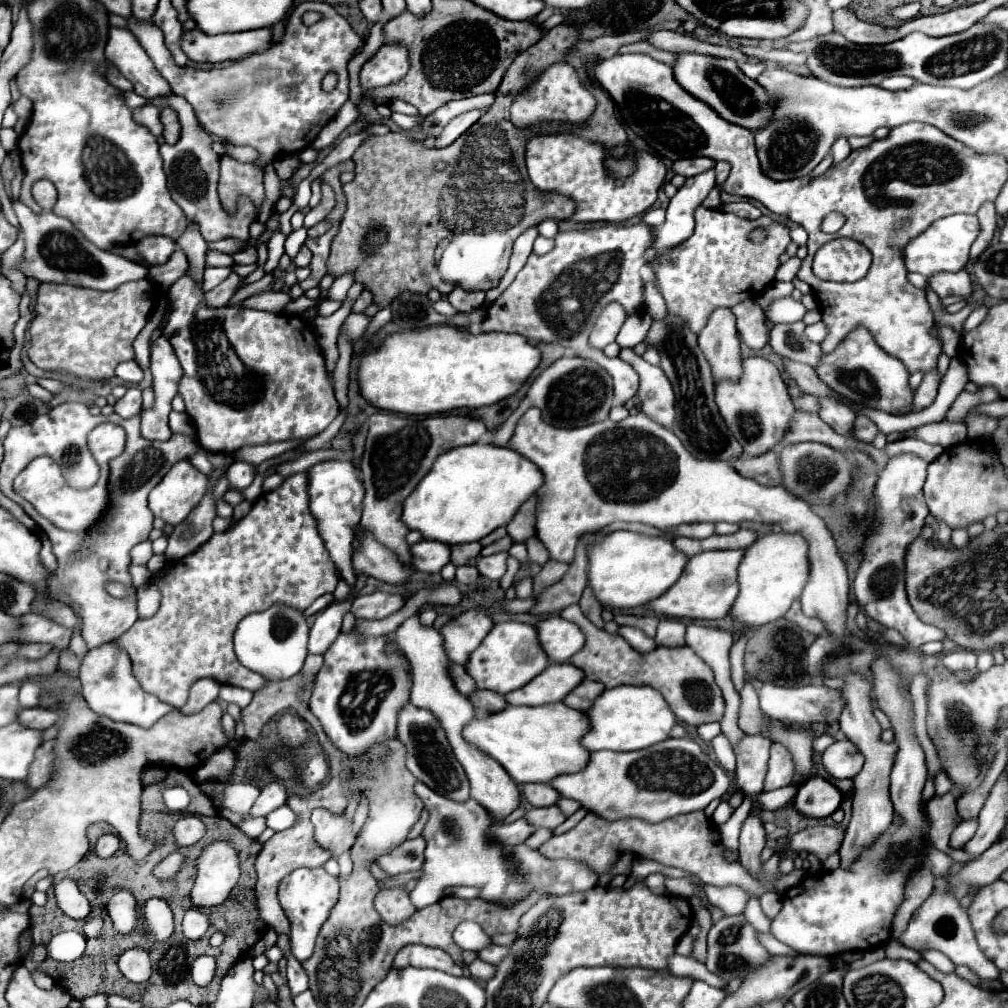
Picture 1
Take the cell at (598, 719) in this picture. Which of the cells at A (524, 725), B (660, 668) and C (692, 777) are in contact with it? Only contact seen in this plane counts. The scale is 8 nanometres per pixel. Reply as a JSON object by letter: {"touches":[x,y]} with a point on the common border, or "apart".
{"A":{"touches":[585,734]},"B":{"touches":[653,689]},"C":{"touches":[631,750]}}

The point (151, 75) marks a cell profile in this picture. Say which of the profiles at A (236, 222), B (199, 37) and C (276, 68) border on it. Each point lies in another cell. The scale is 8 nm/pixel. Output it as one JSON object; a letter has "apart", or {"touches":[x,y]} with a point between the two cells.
{"A":{"touches":[162,97]},"B":"apart","C":{"touches":[152,61]}}

